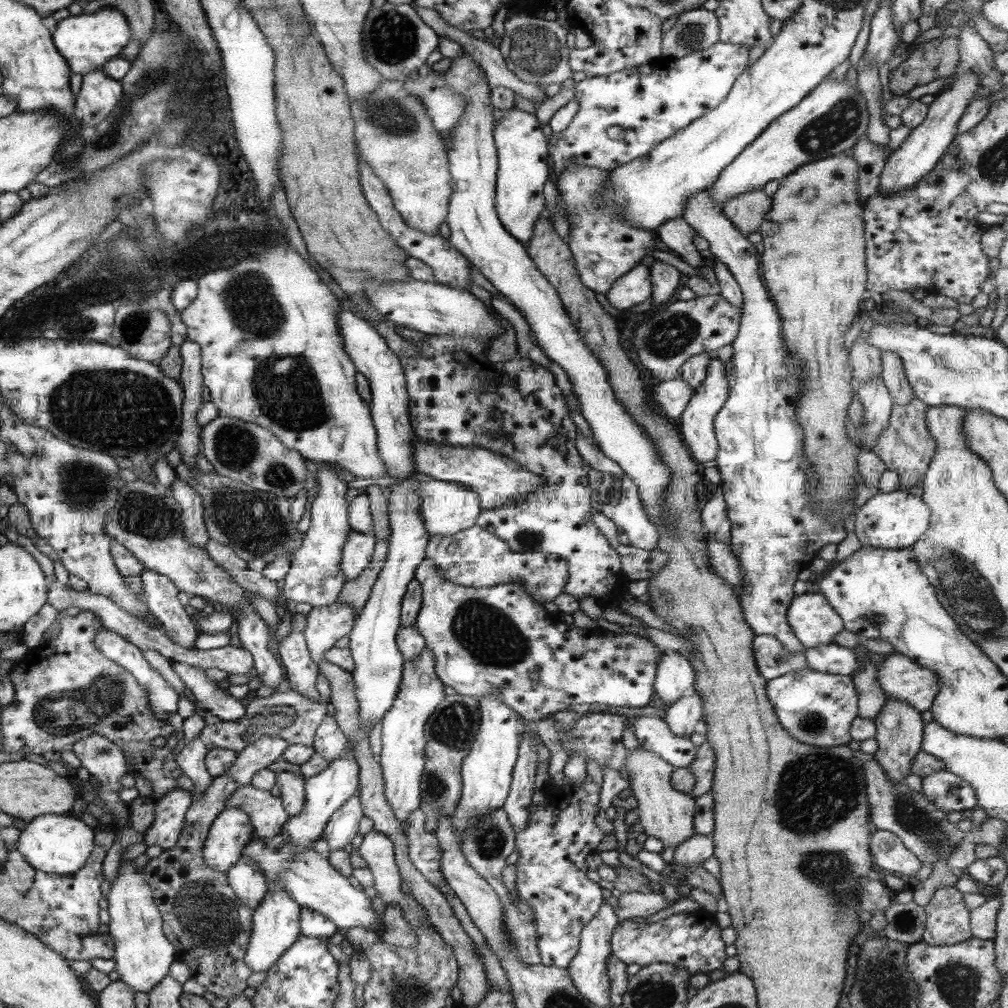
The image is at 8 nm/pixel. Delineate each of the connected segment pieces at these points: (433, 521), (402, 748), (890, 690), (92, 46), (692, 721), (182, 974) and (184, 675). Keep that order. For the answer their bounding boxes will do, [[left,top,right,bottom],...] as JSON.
[[419,480,483,536],[380,647,445,829],[878,652,940,713],[53,7,132,76],[663,690,703,738],[106,860,192,994],[171,661,246,721]]

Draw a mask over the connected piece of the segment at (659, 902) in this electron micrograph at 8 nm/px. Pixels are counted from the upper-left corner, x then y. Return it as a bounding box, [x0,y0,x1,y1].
[615,892,667,921]

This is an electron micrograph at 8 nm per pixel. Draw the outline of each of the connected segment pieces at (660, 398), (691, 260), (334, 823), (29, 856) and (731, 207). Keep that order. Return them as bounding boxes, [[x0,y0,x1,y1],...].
[[649,376,695,421],[657,217,705,271],[323,792,363,851],[15,813,95,875],[722,190,771,236]]

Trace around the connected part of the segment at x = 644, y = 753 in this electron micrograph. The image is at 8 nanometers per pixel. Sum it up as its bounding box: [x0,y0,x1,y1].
[620,745,696,848]

